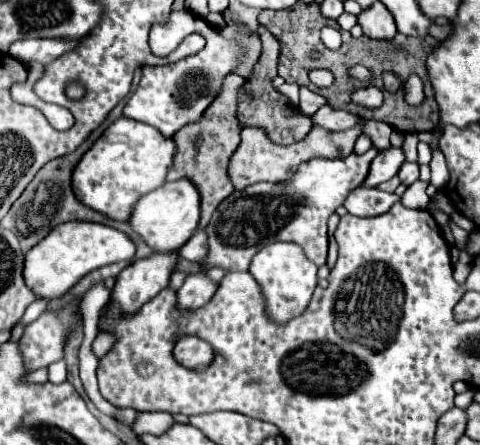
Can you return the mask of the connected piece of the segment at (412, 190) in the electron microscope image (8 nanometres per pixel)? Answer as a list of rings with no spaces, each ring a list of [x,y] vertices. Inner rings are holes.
[[[421,180],[413,182],[413,184],[405,190],[405,194],[401,196],[401,204],[407,206],[407,208],[415,208],[415,210],[427,208],[429,196],[427,196],[425,188],[427,188],[427,182],[421,182]]]

